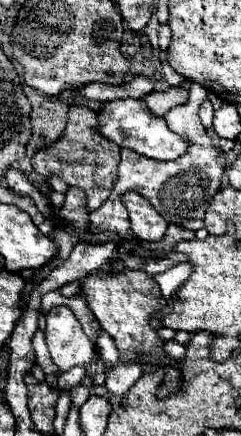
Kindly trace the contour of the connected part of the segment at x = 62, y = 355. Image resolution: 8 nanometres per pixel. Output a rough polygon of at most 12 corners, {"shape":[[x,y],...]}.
{"shape":[[69,307],[47,313],[45,337],[61,371],[89,365],[95,345]]}

